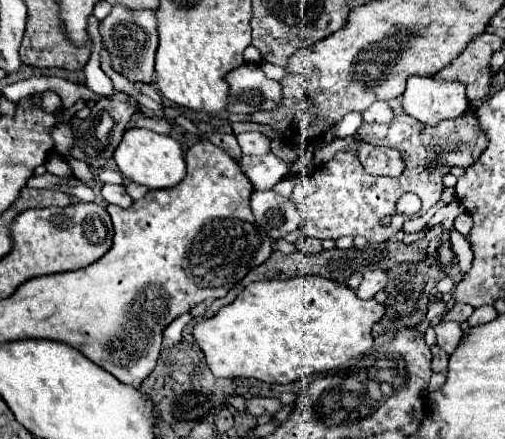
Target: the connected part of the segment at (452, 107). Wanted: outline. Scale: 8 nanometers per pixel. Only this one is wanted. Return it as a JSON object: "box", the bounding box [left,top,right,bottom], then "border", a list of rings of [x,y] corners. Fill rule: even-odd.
{"box":[402,76,470,126],"border":[[[420,76],[408,78],[402,106],[406,114],[430,126],[438,126],[442,120],[454,120],[470,112],[470,100],[462,82]]]}

